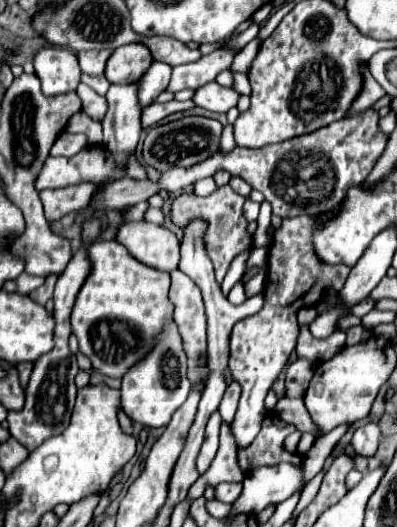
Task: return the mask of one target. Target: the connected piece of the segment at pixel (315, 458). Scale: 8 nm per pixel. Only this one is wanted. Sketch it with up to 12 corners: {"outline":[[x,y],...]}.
{"outline":[[348,426],[322,436],[304,456],[304,474],[312,480]]}

